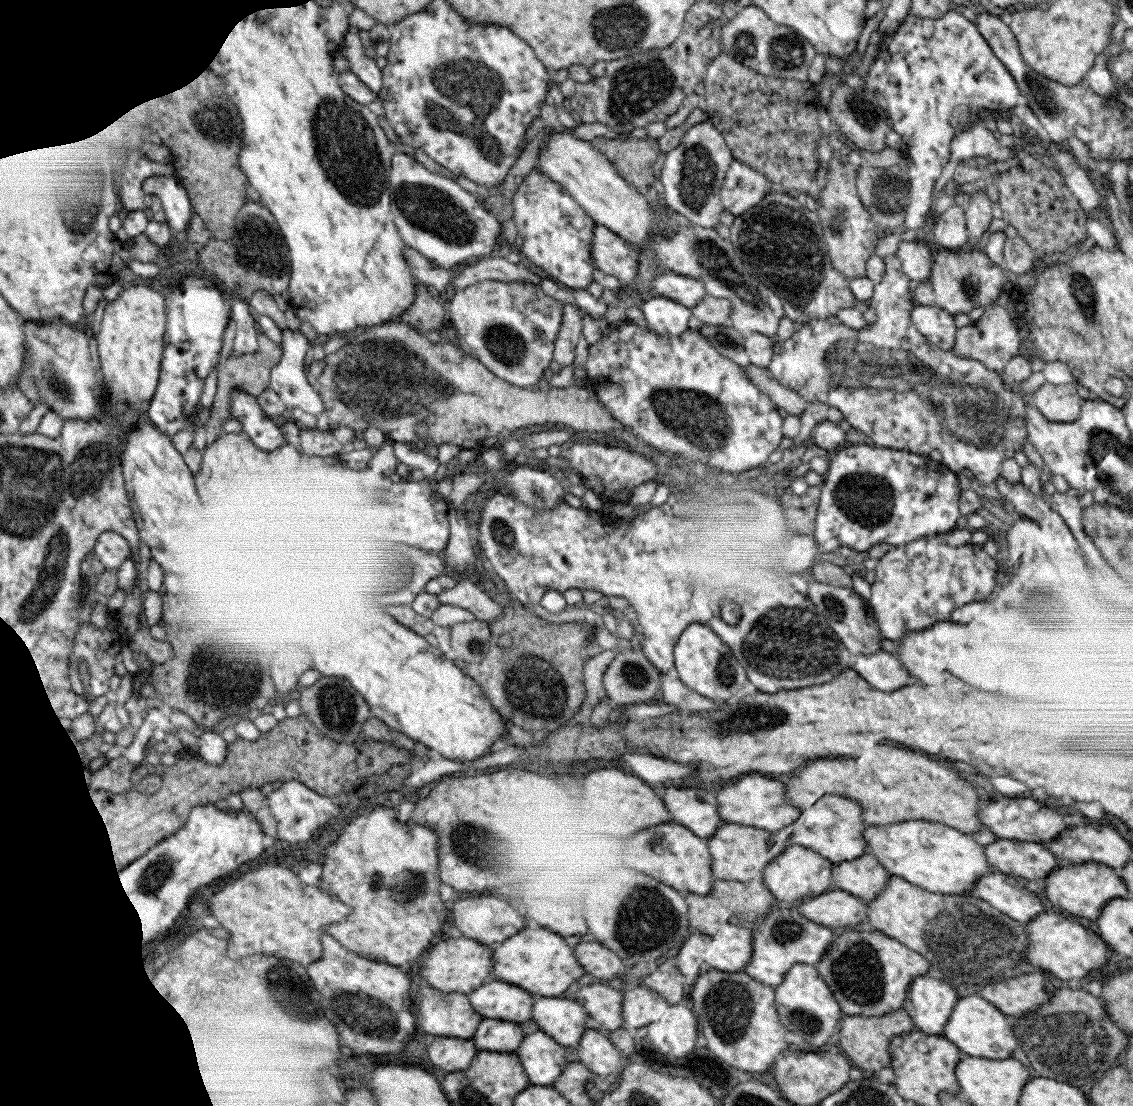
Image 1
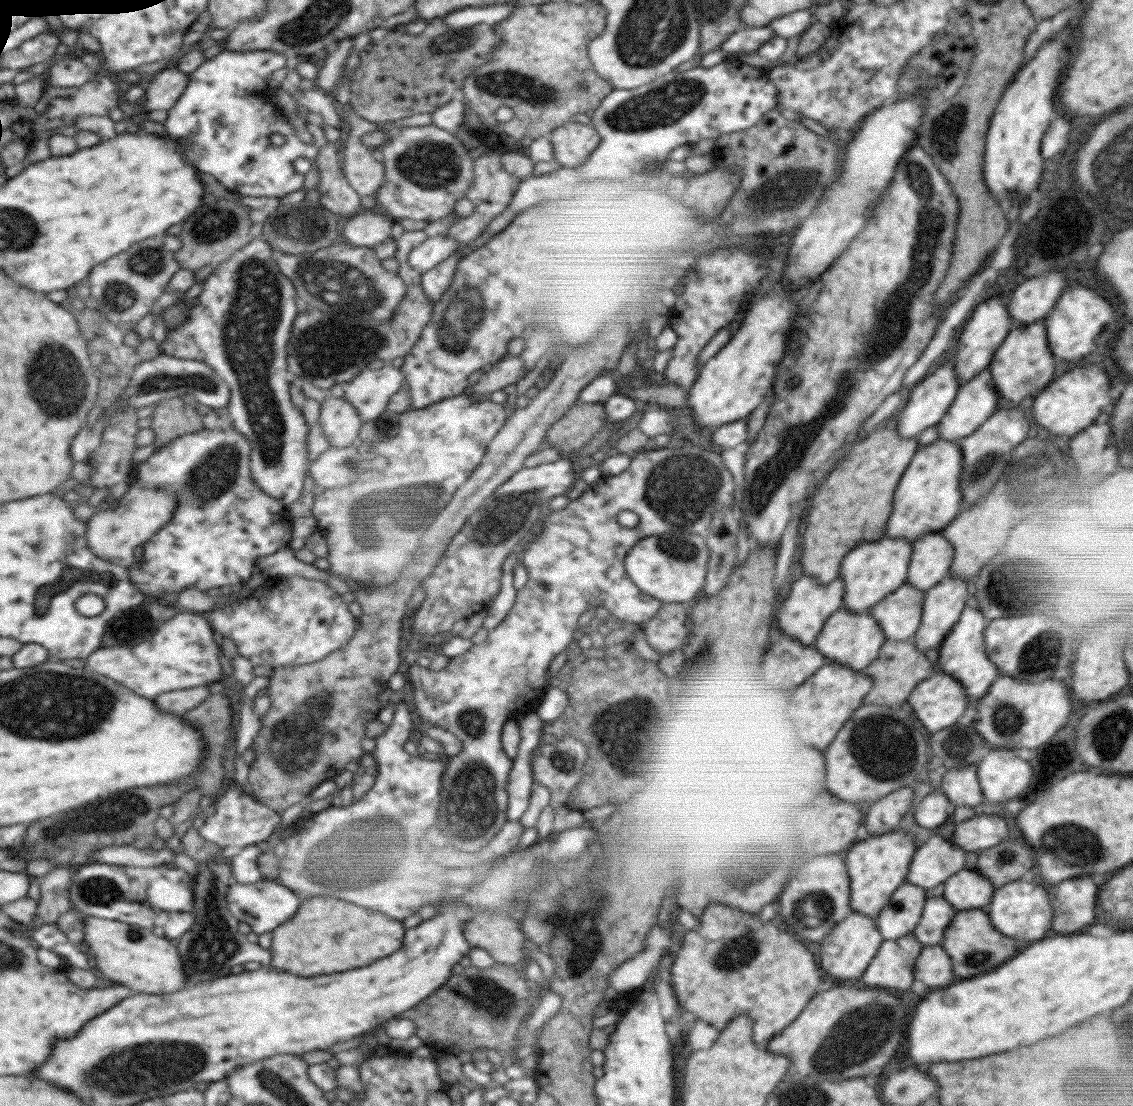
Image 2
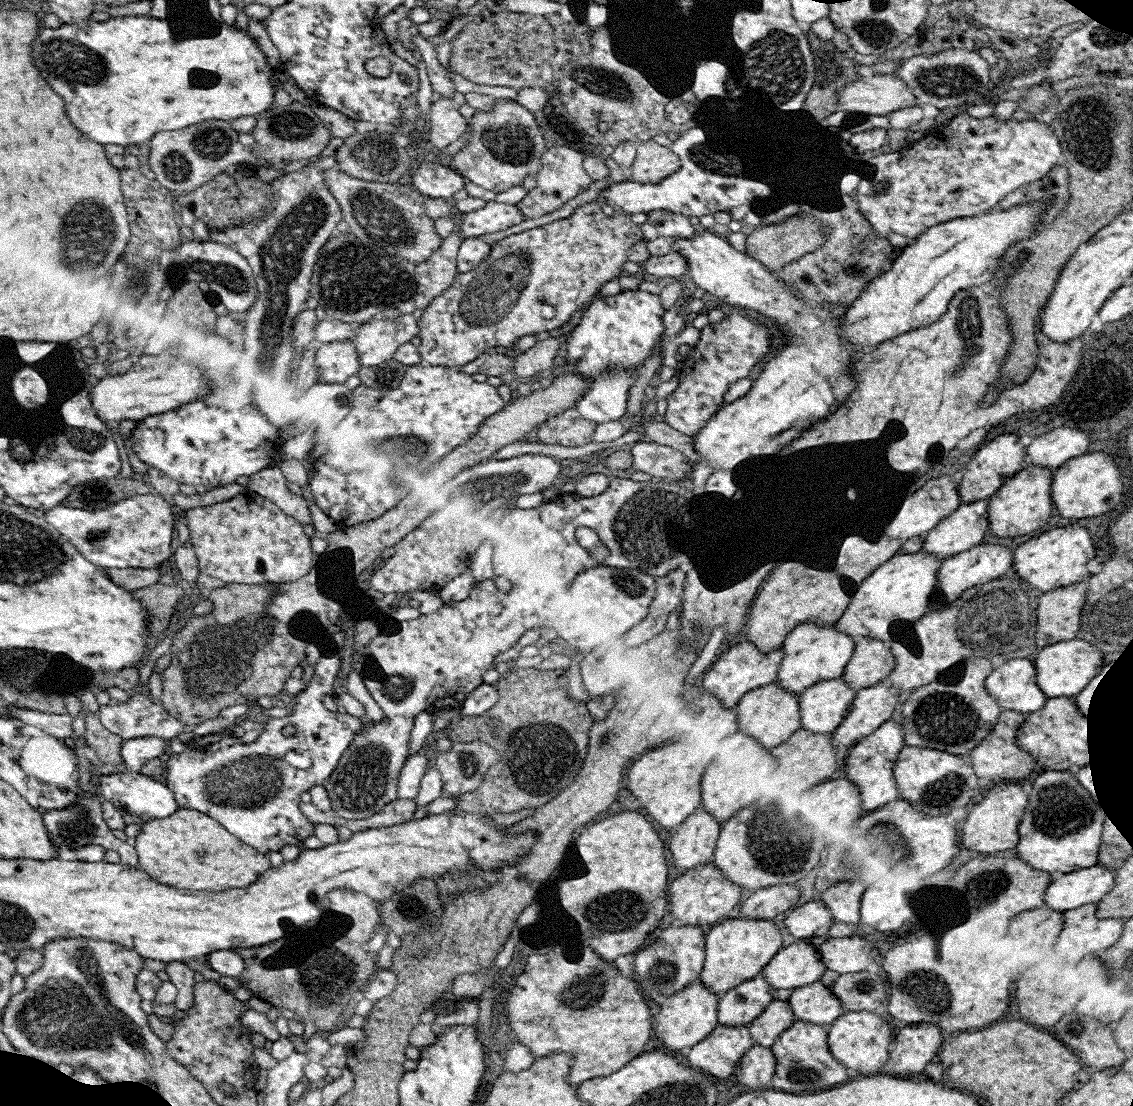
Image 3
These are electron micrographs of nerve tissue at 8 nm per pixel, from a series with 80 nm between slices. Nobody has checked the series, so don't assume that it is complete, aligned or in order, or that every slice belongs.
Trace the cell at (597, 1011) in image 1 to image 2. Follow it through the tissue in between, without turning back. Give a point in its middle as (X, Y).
(934, 811)

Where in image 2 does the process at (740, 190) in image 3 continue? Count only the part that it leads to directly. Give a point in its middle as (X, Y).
(638, 127)

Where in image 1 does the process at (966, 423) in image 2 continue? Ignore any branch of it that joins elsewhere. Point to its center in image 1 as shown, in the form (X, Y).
(1029, 860)

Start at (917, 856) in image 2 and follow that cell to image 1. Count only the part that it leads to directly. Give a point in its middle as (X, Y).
(563, 1021)

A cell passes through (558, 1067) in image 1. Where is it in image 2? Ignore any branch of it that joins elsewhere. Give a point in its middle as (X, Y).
(966, 890)

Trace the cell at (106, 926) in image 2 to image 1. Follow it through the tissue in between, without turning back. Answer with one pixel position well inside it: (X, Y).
(40, 504)

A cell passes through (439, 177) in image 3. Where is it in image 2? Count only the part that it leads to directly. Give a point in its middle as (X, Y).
(368, 228)

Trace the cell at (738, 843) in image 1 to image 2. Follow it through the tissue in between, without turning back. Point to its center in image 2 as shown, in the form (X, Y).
(853, 639)

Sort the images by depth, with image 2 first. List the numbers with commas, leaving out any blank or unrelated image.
2, 3, 1

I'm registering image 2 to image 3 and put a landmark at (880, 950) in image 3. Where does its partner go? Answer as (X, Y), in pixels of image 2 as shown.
(1017, 813)

